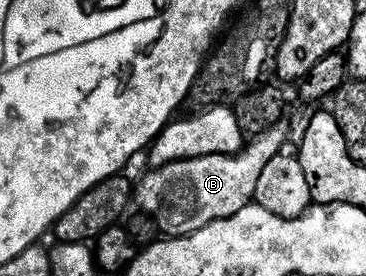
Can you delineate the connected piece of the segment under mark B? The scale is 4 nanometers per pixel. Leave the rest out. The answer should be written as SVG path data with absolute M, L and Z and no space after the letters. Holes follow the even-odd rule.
M280 124L265 131L255 142L238 154L200 154L183 156L164 166L148 169L148 174L137 182L137 206L149 214L166 237L180 238L193 232L201 232L217 220L237 216L241 208L255 202L257 182L265 164L273 156L284 153L287 142L286 125ZM251 146L251 147L250 147Z

